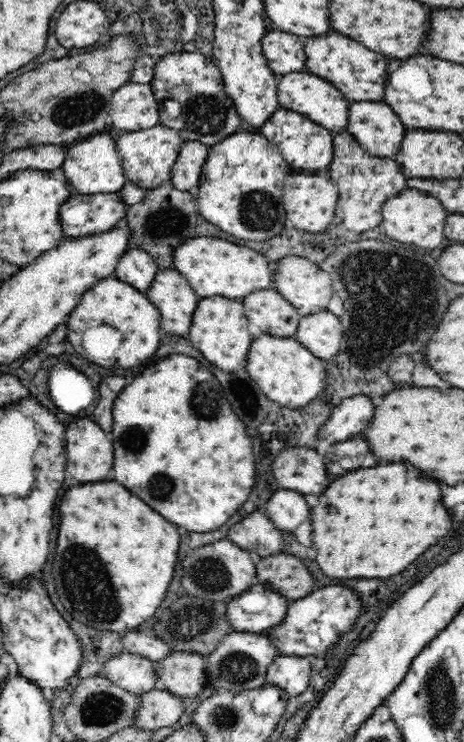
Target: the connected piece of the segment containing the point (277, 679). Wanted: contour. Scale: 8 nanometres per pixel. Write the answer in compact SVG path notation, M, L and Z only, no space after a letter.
M278 655L265 672L266 682L281 688L292 699L308 688L310 680L310 658Z

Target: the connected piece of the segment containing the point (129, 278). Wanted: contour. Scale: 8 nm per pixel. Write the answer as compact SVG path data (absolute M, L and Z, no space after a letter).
M140 248L128 250L115 268L116 278L146 294L152 286L159 266L152 256Z

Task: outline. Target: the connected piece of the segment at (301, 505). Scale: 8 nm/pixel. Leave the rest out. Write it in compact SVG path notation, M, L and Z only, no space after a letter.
M279 487L277 490L266 502L266 514L274 526L291 535L297 526L308 522L311 510L302 493Z

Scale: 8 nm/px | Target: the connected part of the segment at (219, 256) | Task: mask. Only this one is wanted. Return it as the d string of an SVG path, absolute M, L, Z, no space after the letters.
M198 236L198 238L186 240L174 250L172 262L174 262L174 268L188 278L198 298L208 298L218 294L218 296L242 300L249 293L273 288L273 275L268 270L268 262L264 260L264 256L260 256L252 248L224 242L222 238Z

